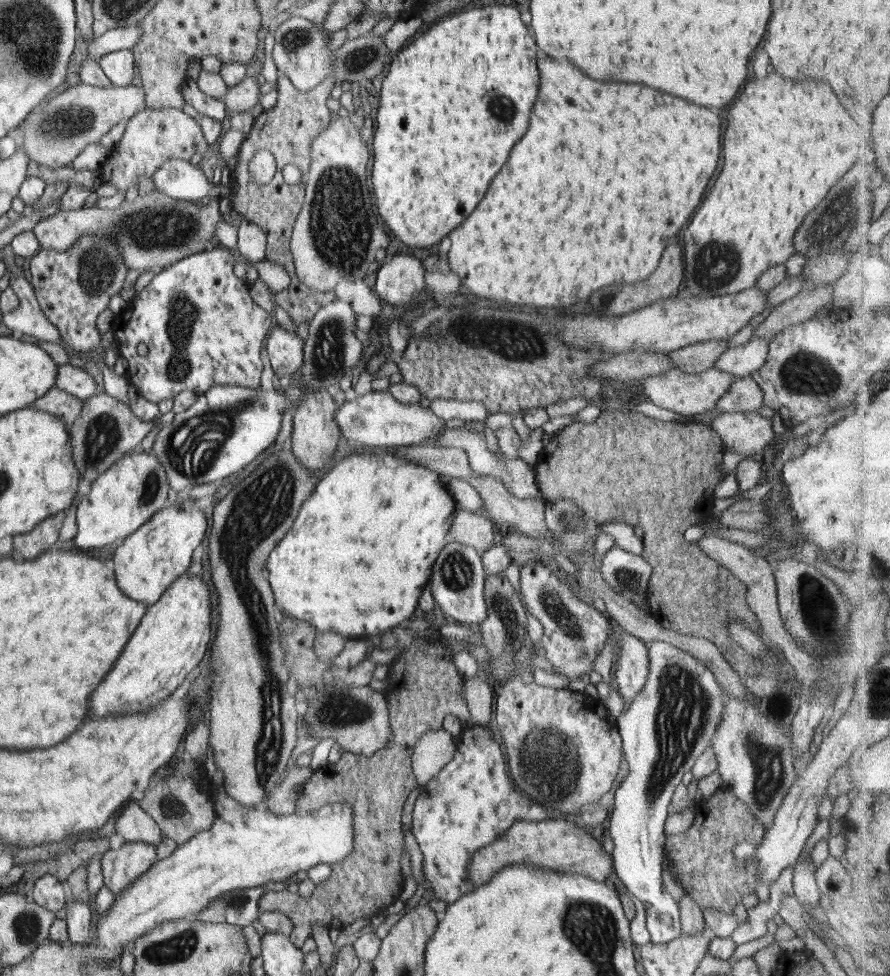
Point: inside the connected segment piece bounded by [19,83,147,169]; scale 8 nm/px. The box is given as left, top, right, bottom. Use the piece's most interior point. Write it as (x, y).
(57, 131)

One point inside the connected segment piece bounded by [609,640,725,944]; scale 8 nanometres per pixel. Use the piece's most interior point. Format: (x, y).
(672, 720)

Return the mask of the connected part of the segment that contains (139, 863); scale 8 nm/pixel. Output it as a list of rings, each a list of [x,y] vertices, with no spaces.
[[[126,842],[118,850],[106,851],[100,860],[103,885],[118,898],[128,886],[132,886],[132,881],[138,880],[157,862],[156,848],[156,845],[145,842]]]

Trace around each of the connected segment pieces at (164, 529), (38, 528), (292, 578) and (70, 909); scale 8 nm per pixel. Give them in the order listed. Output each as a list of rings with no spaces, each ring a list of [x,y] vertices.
[[[189,497],[182,503],[167,503],[116,548],[113,569],[118,588],[126,596],[140,600],[146,609],[150,608],[179,576],[188,571],[207,528],[204,512]]]
[[[48,518],[48,520],[44,520],[40,524],[37,524],[30,532],[14,536],[14,550],[20,552],[26,560],[35,559],[44,551],[53,548],[54,542],[59,539],[58,530],[60,530],[63,521],[64,518]]]
[[[367,448],[366,452],[357,451],[343,456],[318,481],[314,492],[308,496],[308,500],[304,500],[292,530],[280,540],[267,558],[265,566],[268,572],[267,579],[275,598],[276,607],[291,618],[311,624],[315,628],[315,632],[337,632],[347,639],[381,637],[386,631],[394,629],[409,619],[417,609],[416,602],[419,602],[420,594],[423,593],[431,579],[433,564],[450,540],[449,529],[457,510],[458,506],[445,487],[442,475],[437,472],[398,458],[398,456],[392,456],[386,448]]]
[[[68,895],[67,903],[65,904],[66,913],[66,928],[68,930],[68,941],[75,945],[85,945],[89,943],[93,937],[90,923],[90,905],[88,902],[80,902],[80,900],[72,900]]]

